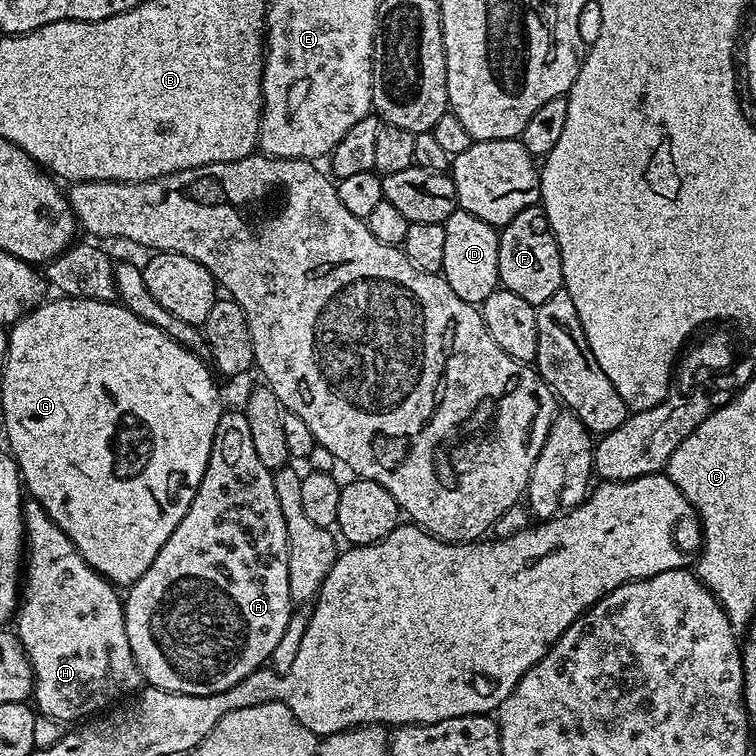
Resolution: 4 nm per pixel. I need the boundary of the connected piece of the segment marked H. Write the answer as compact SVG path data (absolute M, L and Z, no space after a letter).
M25 499L22 507L26 583L14 617L14 635L32 667L35 711L49 720L80 722L111 709L141 687L140 668L126 638L124 600L116 593L117 585L88 565L38 501Z

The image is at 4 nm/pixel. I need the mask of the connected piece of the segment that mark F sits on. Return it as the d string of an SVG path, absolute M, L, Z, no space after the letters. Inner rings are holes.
M533 206L522 210L499 229L499 234L498 274L503 287L518 294L518 298L526 298L526 302L537 306L546 302L550 294L561 291L564 282L562 258L543 207Z

